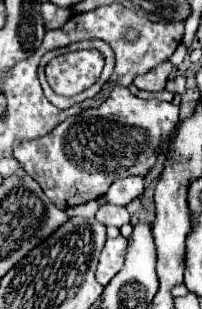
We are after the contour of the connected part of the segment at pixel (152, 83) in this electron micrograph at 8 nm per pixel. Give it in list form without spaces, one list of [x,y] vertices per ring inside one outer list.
[[[163,62],[163,64],[159,64],[159,66],[155,66],[153,70],[137,76],[137,78],[133,80],[133,84],[135,84],[139,90],[159,92],[159,90],[165,88],[167,78],[169,78],[169,74],[171,74],[171,68],[173,68],[171,62]]]

